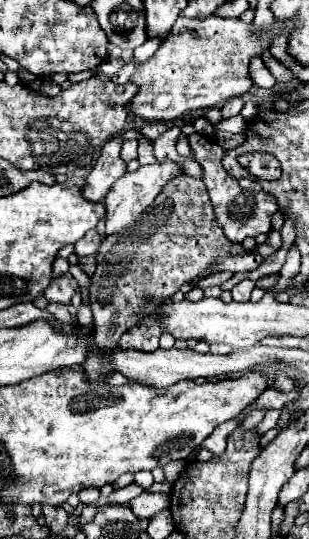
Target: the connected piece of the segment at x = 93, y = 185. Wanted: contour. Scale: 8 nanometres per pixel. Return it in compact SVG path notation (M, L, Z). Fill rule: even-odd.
M114 137L102 147L102 153L94 169L86 177L86 187L82 189L86 199L100 201L110 191L114 181L126 175L126 163L120 157L120 145L122 145L122 137Z

